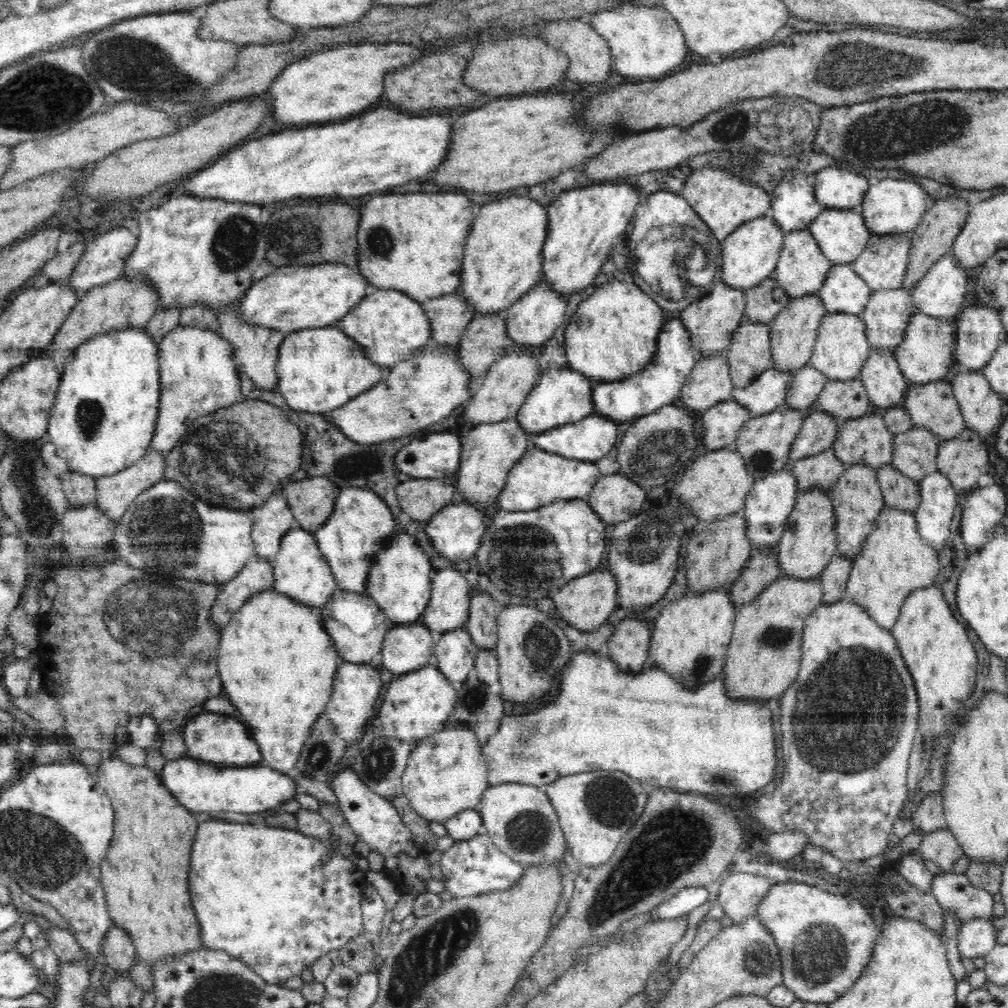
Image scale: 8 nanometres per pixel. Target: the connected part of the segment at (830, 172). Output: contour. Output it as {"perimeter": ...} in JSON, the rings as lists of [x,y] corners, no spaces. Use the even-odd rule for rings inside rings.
{"perimeter":[[[834,164],[822,168],[814,174],[814,196],[815,199],[824,205],[824,208],[854,209],[860,208],[870,183],[866,177],[856,172],[856,168],[847,168],[840,164]]]}

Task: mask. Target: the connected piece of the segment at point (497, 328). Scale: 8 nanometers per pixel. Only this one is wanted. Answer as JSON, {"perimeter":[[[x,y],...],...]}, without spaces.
{"perimeter":[[[504,312],[476,314],[458,340],[458,354],[472,379],[484,376],[515,342],[508,337]]]}

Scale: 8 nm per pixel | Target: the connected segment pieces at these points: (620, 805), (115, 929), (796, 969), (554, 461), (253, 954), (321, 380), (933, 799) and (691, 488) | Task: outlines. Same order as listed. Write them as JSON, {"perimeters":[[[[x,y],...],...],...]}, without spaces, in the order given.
{"perimeters":[[[[600,770],[560,777],[540,788],[551,800],[559,825],[572,855],[582,866],[602,866],[612,858],[618,844],[643,813],[649,795],[648,788],[618,770]]],[[[111,925],[101,948],[108,964],[109,975],[128,977],[128,970],[137,958],[136,947],[130,935],[118,925]]],[[[777,883],[760,902],[756,916],[772,933],[778,947],[783,986],[792,990],[797,999],[809,1003],[832,1003],[849,990],[862,976],[880,933],[868,910],[845,890],[832,894],[804,883]]],[[[530,450],[510,469],[497,509],[505,511],[533,511],[560,500],[586,499],[601,477],[592,461],[567,459],[544,450]]],[[[204,822],[196,832],[188,876],[202,944],[240,959],[269,984],[300,976],[317,958],[366,933],[361,912],[362,890],[368,886],[364,872],[354,859],[335,852],[330,840],[270,826]]],[[[336,326],[311,328],[285,335],[279,348],[276,390],[293,410],[322,414],[379,384],[386,370],[370,361],[358,344]]],[[[938,793],[927,794],[924,798],[920,798],[916,805],[912,816],[914,829],[920,829],[926,836],[926,833],[947,828],[947,818],[942,812],[943,800]]],[[[734,447],[721,448],[708,451],[694,460],[676,481],[672,494],[676,502],[686,505],[692,511],[697,521],[709,523],[741,513],[754,481],[754,477],[748,474],[748,466],[742,455]]]]}

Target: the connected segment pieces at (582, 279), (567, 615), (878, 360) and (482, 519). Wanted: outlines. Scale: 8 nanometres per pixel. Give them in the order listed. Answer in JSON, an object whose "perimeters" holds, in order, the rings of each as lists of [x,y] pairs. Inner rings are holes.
{"perimeters":[[[[587,183],[583,187],[561,192],[547,206],[548,234],[542,250],[541,279],[564,297],[592,284],[602,265],[610,258],[611,248],[628,234],[634,212],[641,201],[644,201],[644,195],[640,193],[638,185],[630,184]]],[[[608,568],[598,571],[592,570],[569,580],[558,589],[558,592],[554,593],[552,600],[554,600],[558,615],[570,623],[574,630],[578,630],[580,634],[592,632],[598,630],[618,608],[618,581]]],[[[871,349],[859,376],[874,410],[902,407],[909,390],[894,350]]],[[[455,501],[431,516],[425,532],[437,552],[458,566],[456,560],[468,560],[478,552],[484,532],[486,532],[486,528],[489,528],[491,514],[492,512],[486,512],[480,507],[476,508],[462,501]]]]}

